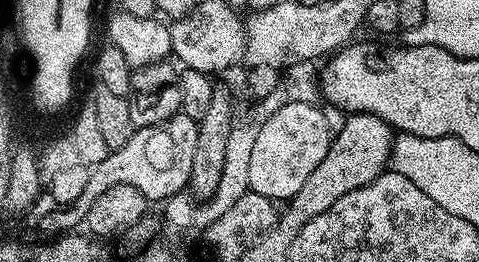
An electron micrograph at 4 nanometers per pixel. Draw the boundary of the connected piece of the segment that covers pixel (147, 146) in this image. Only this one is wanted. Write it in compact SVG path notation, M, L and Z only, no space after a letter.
M183 111L162 123L137 129L130 135L128 142L108 152L106 159L102 159L102 163L94 167L90 183L86 183L86 191L78 195L75 204L81 207L81 210L87 211L94 203L94 199L98 199L98 195L110 191L110 187L115 185L135 187L152 203L156 201L164 203L169 197L183 194L189 188L198 131L197 122L187 117Z

